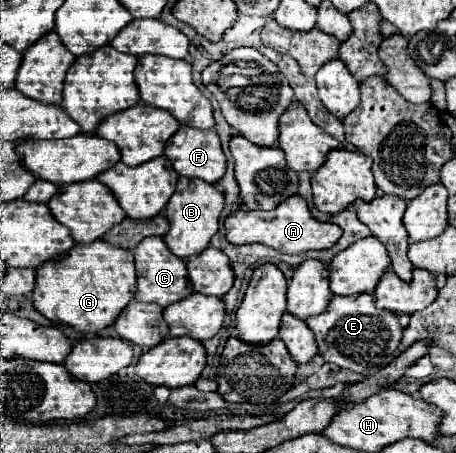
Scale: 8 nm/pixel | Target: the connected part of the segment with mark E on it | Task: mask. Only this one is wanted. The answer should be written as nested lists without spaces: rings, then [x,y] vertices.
[[[352,294],[352,296],[332,296],[326,312],[310,316],[306,320],[308,328],[314,332],[320,356],[340,368],[372,374],[378,368],[384,368],[392,358],[402,340],[402,326],[394,312],[382,312],[376,308],[370,294]]]

